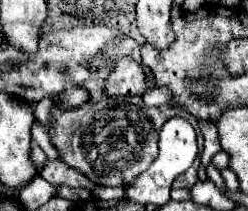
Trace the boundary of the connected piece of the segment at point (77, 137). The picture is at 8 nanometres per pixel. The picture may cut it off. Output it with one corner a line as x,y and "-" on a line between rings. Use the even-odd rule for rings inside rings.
101,57
91,59
91,67
97,65
97,73
93,71
91,77
81,85
89,93
89,101
81,107
73,109
61,109
59,105
51,107
51,125
49,125
49,137
55,149
59,151
59,159
83,173
85,177
97,181
99,185
117,185
117,175
123,175
123,185
127,179
135,179
139,173
149,169
153,159
157,157
157,139
159,139
159,129
169,117
185,117
189,123
193,123
197,133
197,143
199,155
197,155
191,169
177,177
173,181
173,189
189,189
199,177
199,165
201,165
201,151
203,151
203,135
199,129
199,123
193,115
185,113
183,109
171,109
171,107
149,107
143,103
141,95
137,97
127,97
125,101
105,97
101,93
101,81
107,77
107,69
99,65

